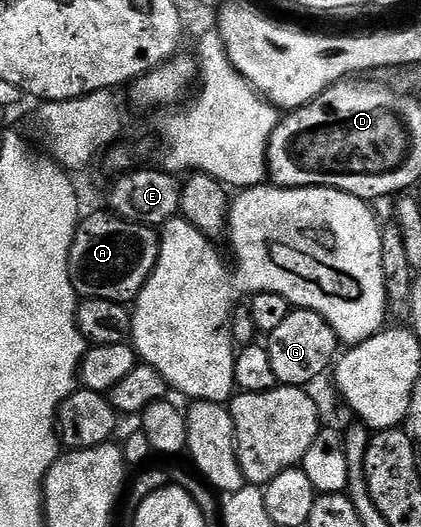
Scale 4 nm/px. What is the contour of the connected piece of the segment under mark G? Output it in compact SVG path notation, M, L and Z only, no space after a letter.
M304 308L291 310L285 322L266 337L265 347L269 354L269 363L273 365L273 374L277 374L277 385L285 388L307 388L336 363L341 352L341 342L321 314Z

